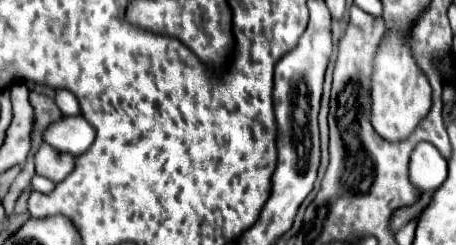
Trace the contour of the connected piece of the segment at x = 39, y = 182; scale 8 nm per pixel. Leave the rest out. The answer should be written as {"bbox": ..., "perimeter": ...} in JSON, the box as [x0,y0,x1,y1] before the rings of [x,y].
{"bbox":[31,174,56,194],"perimeter":[[[37,174],[32,178],[31,185],[33,190],[42,192],[42,194],[52,192],[52,190],[54,190],[54,186],[56,186],[52,180],[48,180],[48,178],[44,178],[44,176],[39,176]]]}

